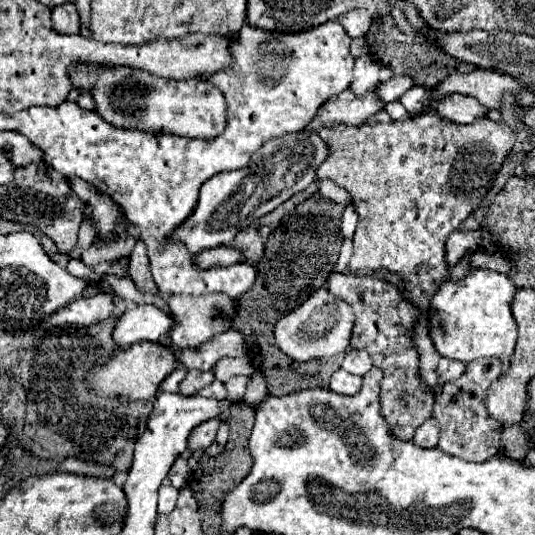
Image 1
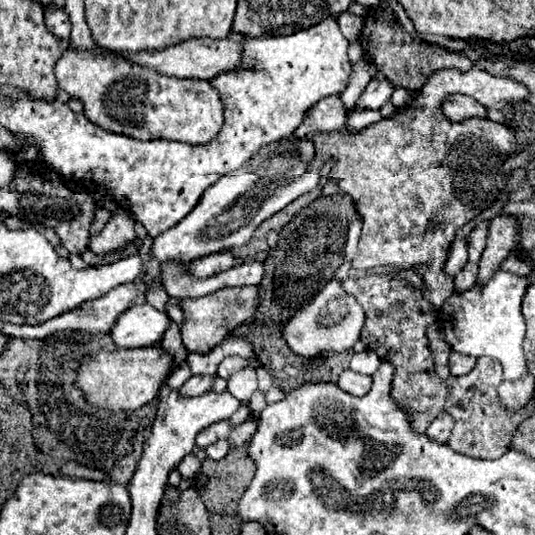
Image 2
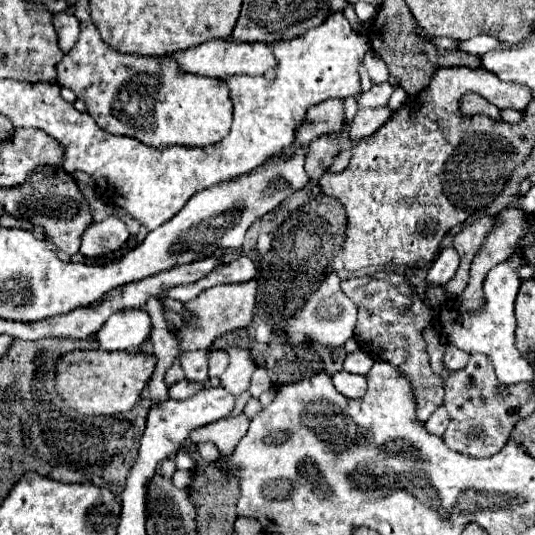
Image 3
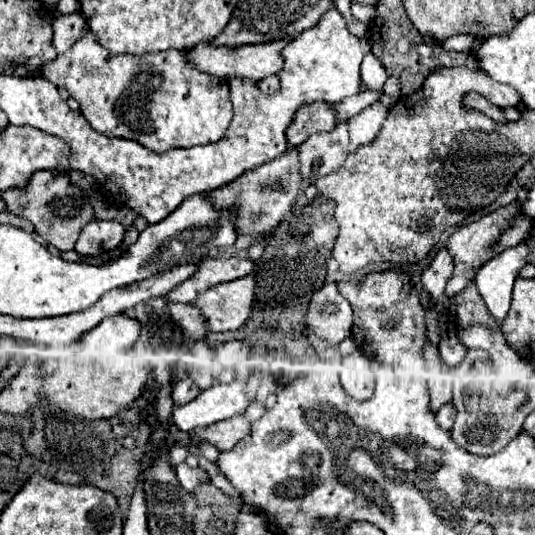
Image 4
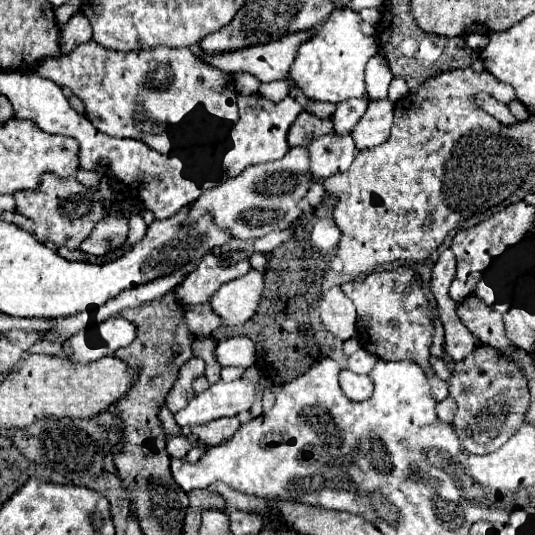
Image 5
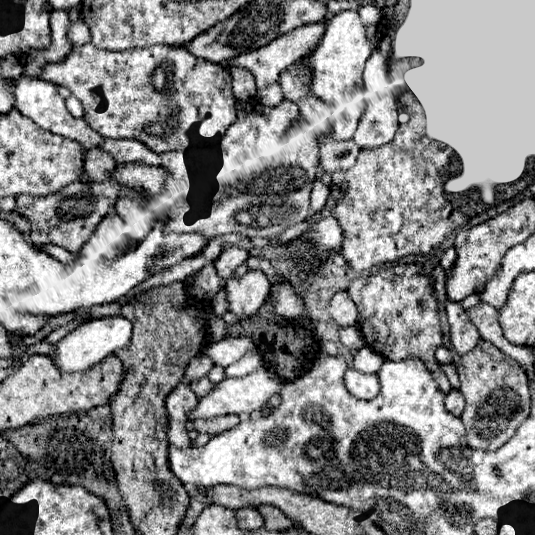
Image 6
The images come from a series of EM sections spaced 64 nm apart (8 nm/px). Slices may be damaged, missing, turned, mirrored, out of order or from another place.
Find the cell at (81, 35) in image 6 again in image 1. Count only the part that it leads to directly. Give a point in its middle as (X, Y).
(66, 19)

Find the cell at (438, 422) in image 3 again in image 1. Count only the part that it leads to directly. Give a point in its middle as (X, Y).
(427, 436)

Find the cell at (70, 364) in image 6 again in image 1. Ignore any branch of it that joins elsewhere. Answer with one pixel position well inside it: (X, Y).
(143, 323)

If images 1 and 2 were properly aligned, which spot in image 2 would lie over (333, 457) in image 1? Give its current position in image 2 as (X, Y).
(340, 457)

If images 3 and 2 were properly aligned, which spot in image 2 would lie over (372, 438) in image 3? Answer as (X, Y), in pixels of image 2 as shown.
(379, 438)

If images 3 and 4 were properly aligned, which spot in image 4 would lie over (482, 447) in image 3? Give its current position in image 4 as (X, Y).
(486, 447)

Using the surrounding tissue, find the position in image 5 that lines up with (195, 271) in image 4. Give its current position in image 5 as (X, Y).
(199, 271)

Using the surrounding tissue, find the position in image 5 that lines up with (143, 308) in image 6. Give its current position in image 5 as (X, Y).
(140, 309)

